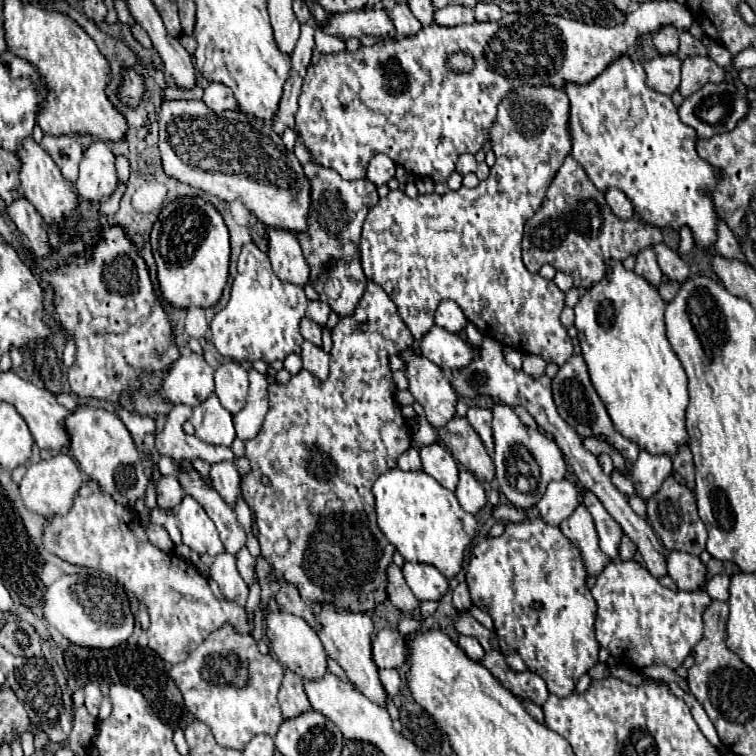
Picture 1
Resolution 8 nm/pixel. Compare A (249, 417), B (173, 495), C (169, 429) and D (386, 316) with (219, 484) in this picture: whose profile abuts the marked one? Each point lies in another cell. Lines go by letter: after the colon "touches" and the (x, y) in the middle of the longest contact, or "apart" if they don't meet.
A: apart
B: apart
C: touches (223, 461)
D: touches (240, 484)

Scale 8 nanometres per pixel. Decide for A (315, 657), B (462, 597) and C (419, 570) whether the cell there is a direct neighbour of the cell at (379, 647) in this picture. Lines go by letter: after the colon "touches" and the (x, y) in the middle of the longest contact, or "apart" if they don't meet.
A: apart
B: apart
C: apart

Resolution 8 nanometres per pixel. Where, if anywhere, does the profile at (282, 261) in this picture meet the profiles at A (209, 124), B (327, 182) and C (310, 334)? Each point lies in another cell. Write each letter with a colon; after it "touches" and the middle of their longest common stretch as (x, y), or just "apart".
A: touches (281, 227)
B: touches (303, 256)
C: apart

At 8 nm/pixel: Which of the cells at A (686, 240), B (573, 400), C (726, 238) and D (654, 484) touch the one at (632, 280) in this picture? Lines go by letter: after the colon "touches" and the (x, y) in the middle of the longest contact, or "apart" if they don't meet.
A: apart
B: touches (604, 405)
C: apart
D: touches (655, 453)

